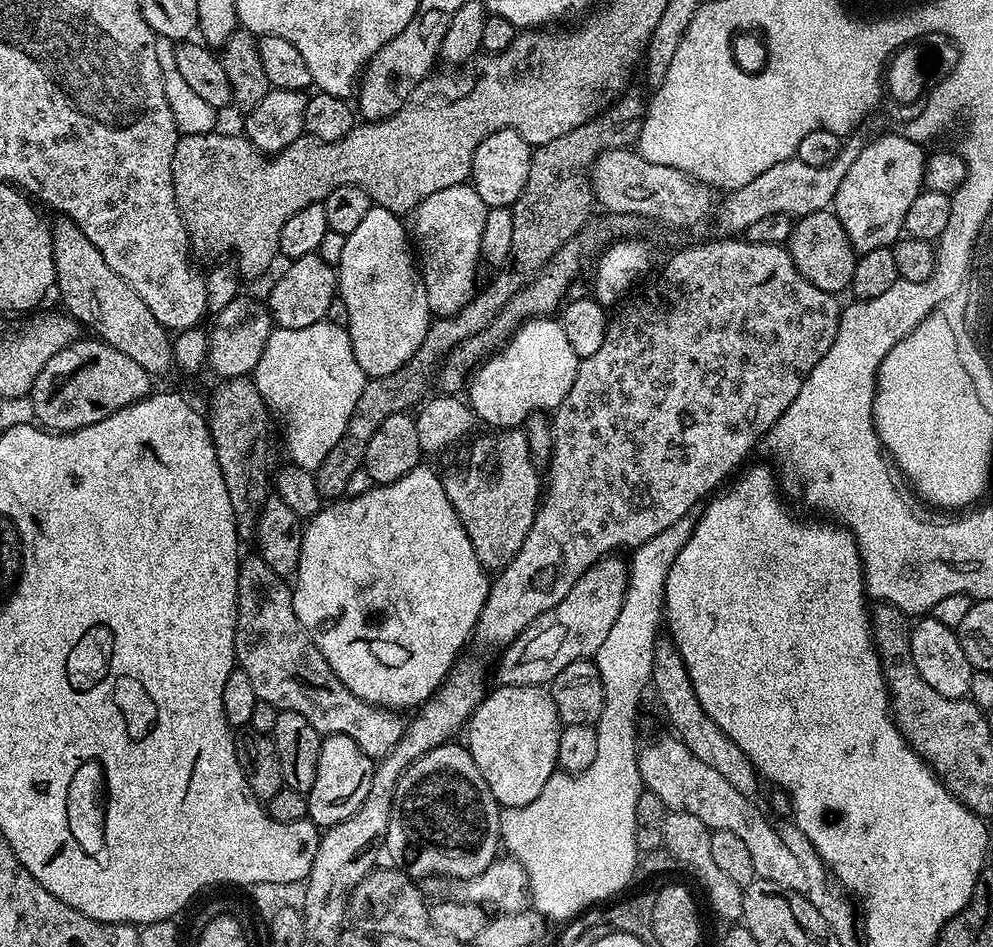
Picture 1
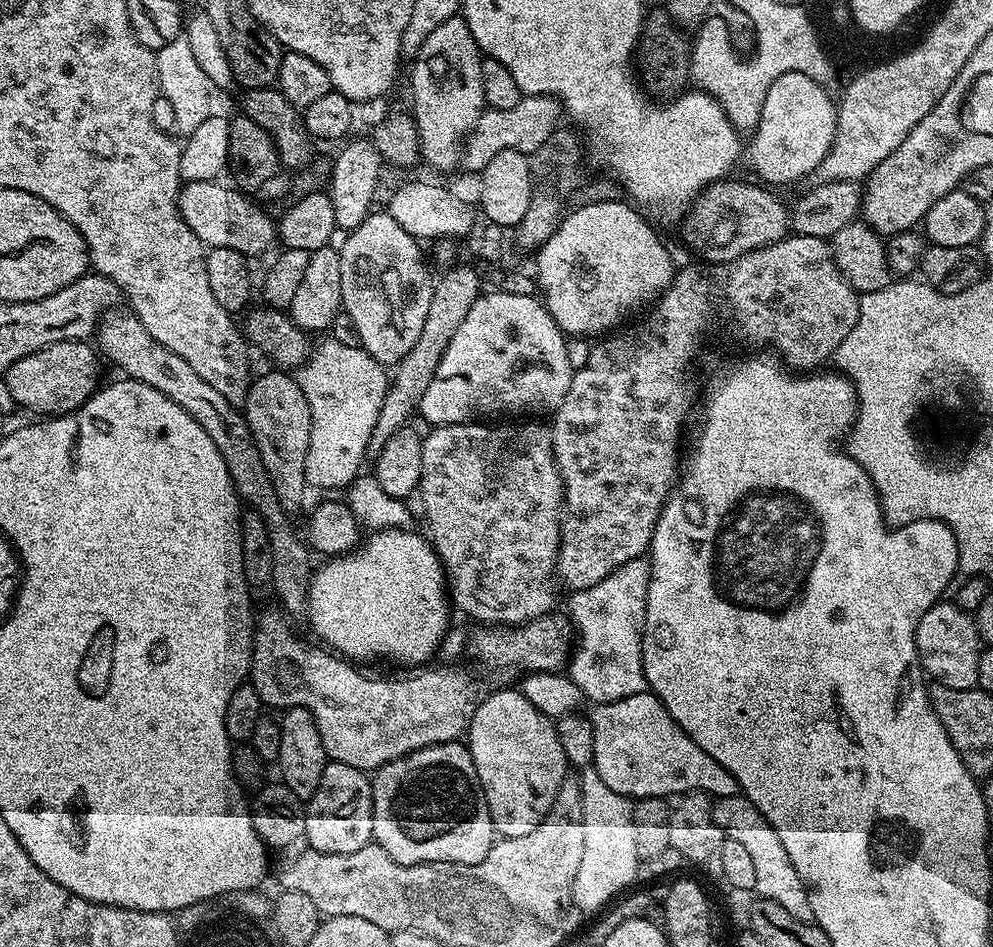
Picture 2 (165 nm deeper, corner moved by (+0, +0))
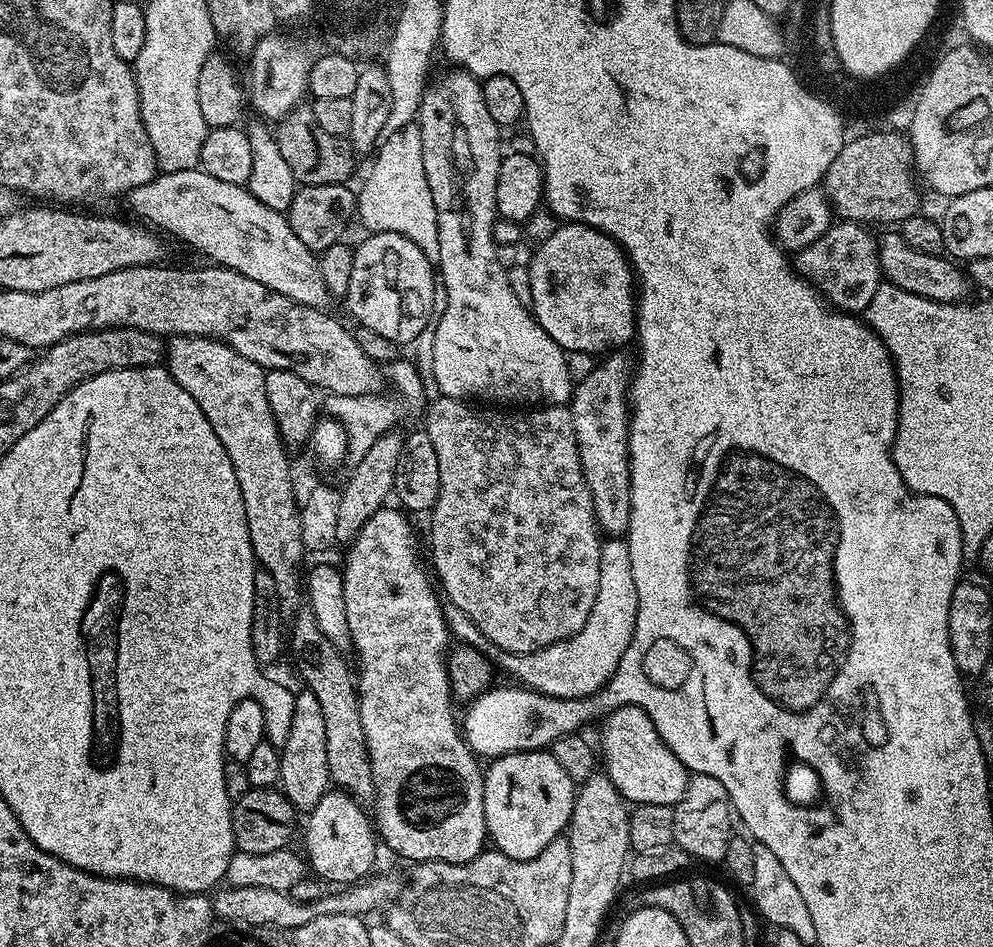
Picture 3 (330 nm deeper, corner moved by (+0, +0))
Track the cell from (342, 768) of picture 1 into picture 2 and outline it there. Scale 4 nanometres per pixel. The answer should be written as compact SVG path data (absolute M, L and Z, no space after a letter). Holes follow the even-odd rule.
M334 760L325 763L322 770L322 782L318 782L318 790L314 790L312 799L306 804L304 840L311 851L326 854L354 854L354 850L362 850L362 846L373 843L372 782L369 773L362 771L361 768L350 766L346 762Z

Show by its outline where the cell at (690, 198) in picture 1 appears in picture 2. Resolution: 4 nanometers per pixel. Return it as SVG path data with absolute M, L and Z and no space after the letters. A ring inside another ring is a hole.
M725 178L709 184L692 201L679 225L685 242L694 251L701 252L709 265L729 264L750 250L758 250L784 239L790 232L789 205L784 205L772 193L775 191L759 183L743 184L740 180L732 179Z

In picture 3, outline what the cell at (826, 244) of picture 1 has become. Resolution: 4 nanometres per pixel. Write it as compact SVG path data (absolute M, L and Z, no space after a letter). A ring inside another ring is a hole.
M888 230L878 240L880 250L880 271L883 279L901 292L918 294L922 298L930 298L934 302L959 304L969 299L968 291L973 291L974 285L965 269L959 263L953 262L947 255L935 256L922 254L922 250L914 250L900 237L899 231Z

